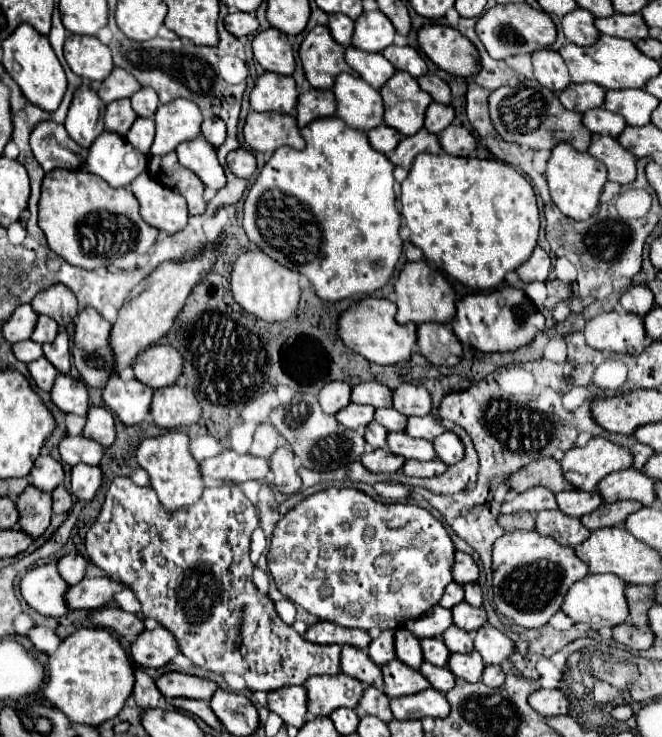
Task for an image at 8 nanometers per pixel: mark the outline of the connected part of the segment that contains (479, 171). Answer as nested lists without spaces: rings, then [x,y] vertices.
[[[447,153],[415,157],[407,179],[401,183],[401,215],[411,231],[411,243],[423,249],[425,259],[475,291],[497,289],[505,273],[525,263],[537,245],[541,225],[533,187],[519,171],[501,161],[451,157]]]

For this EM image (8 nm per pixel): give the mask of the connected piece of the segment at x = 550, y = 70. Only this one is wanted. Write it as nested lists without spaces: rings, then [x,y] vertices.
[[[539,49],[533,55],[533,69],[535,79],[551,89],[555,95],[559,95],[571,81],[567,73],[567,65],[563,63],[563,57],[553,49]]]

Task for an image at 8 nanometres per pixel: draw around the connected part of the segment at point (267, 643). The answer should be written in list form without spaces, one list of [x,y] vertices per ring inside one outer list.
[[[115,477],[97,521],[85,535],[85,549],[87,557],[105,575],[115,577],[135,593],[143,617],[155,619],[173,633],[179,651],[197,667],[219,675],[237,673],[251,691],[275,691],[287,685],[303,685],[311,675],[339,673],[341,647],[307,643],[291,625],[281,621],[273,601],[253,585],[251,573],[255,565],[249,559],[249,543],[257,525],[255,505],[235,483],[207,487],[197,503],[169,513],[151,487],[137,487],[127,477]]]

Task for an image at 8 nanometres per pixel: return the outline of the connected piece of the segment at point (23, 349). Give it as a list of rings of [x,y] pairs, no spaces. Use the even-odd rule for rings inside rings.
[[[27,339],[27,341],[21,341],[21,343],[13,345],[13,355],[23,363],[31,363],[31,361],[35,361],[43,355],[43,347],[39,343]]]

